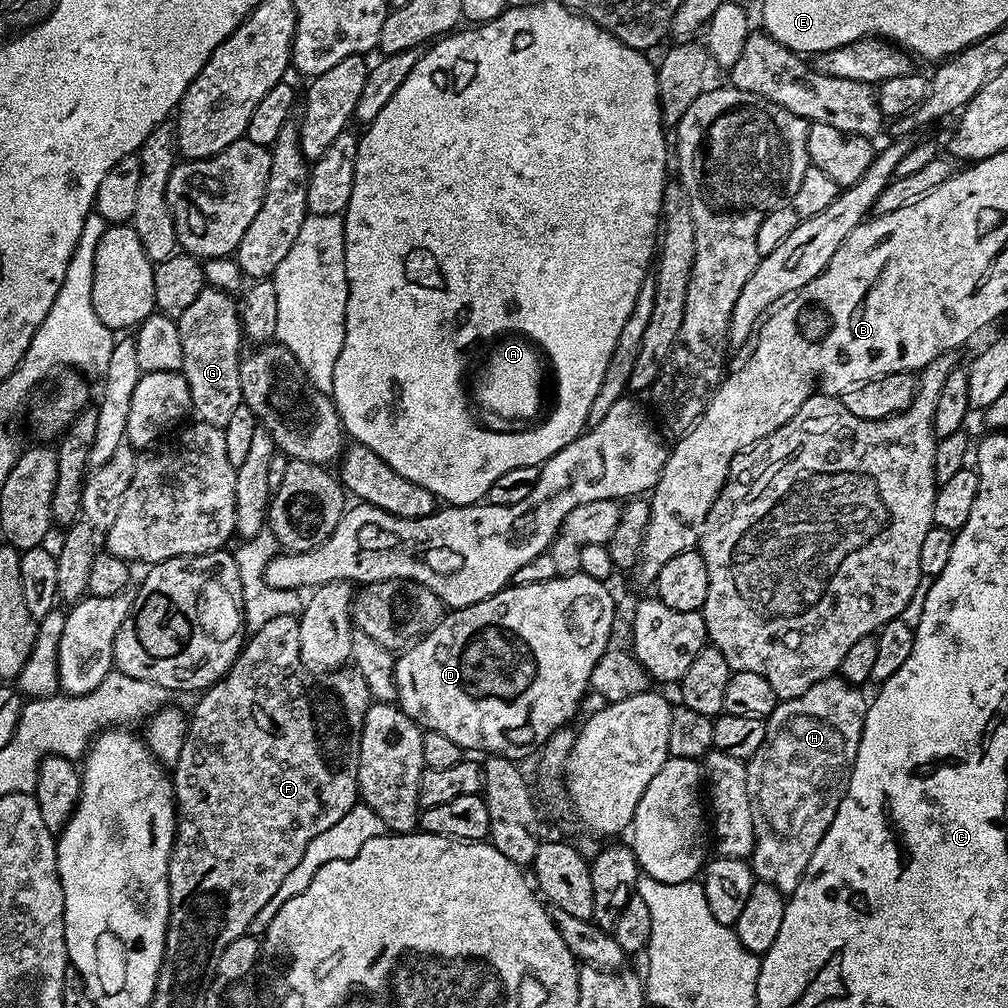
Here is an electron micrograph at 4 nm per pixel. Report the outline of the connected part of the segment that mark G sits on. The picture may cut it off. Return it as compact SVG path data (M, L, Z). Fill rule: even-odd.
M206 286L176 321L182 339L182 373L190 386L193 411L197 412L201 423L224 428L242 402L240 344L244 342L244 335L237 303L220 288Z

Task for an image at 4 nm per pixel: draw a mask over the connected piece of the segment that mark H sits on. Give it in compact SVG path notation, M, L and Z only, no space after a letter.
M834 675L826 677L822 682L818 682L814 686L810 686L810 690L806 690L806 694L798 694L798 698L779 701L766 721L768 729L766 730L763 748L759 748L751 760L747 761L748 793L752 795L752 806L756 811L756 840L752 844L752 855L750 857L752 875L756 880L761 880L770 886L774 886L779 892L790 894L798 886L806 866L810 866L810 858L814 858L814 850L818 850L818 842L822 842L826 830L830 830L830 822L834 822L834 814L838 810L841 798L844 797L844 791L848 788L848 779L856 761L858 742L862 738L862 730L864 729L870 703L869 697L867 695L864 697L860 692L863 691L859 687L849 684L847 680L839 675Z

